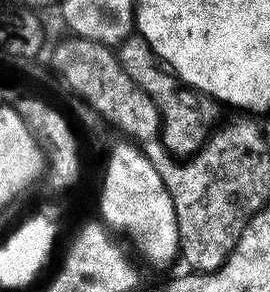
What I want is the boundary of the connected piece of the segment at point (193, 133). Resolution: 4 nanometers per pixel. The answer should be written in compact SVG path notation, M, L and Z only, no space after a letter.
M139 35L127 37L114 49L118 63L154 103L160 113L160 142L171 157L187 159L208 140L213 129L221 120L221 106L212 98L184 84L171 69L165 67L154 50Z

